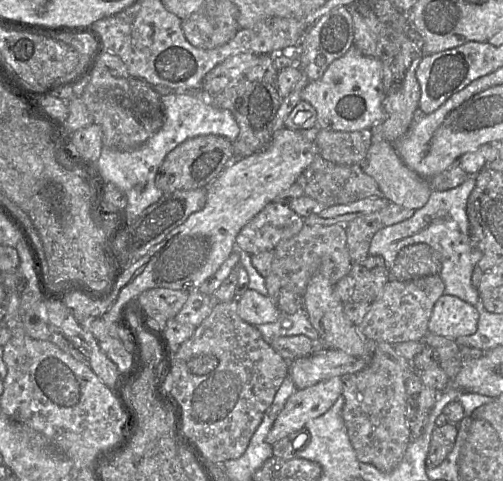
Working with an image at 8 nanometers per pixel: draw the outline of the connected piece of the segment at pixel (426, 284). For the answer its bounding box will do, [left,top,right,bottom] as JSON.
[358,275,444,345]

